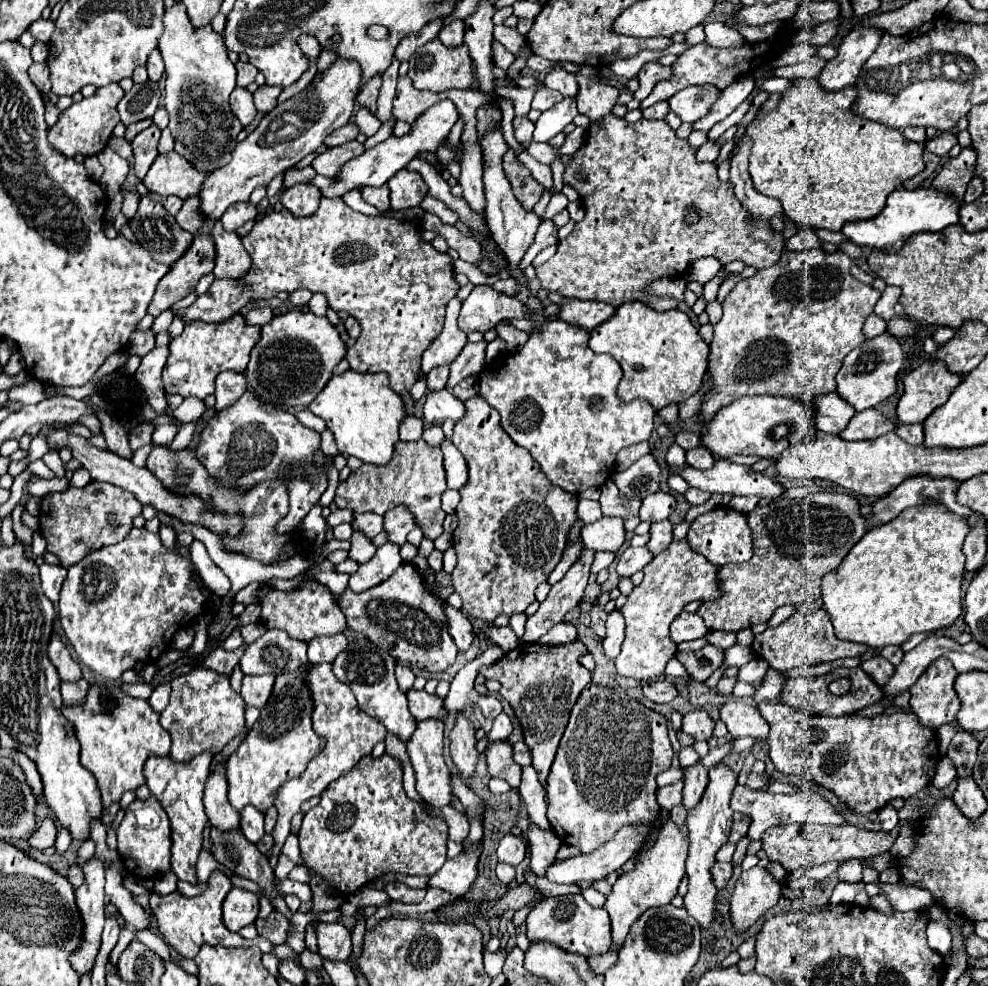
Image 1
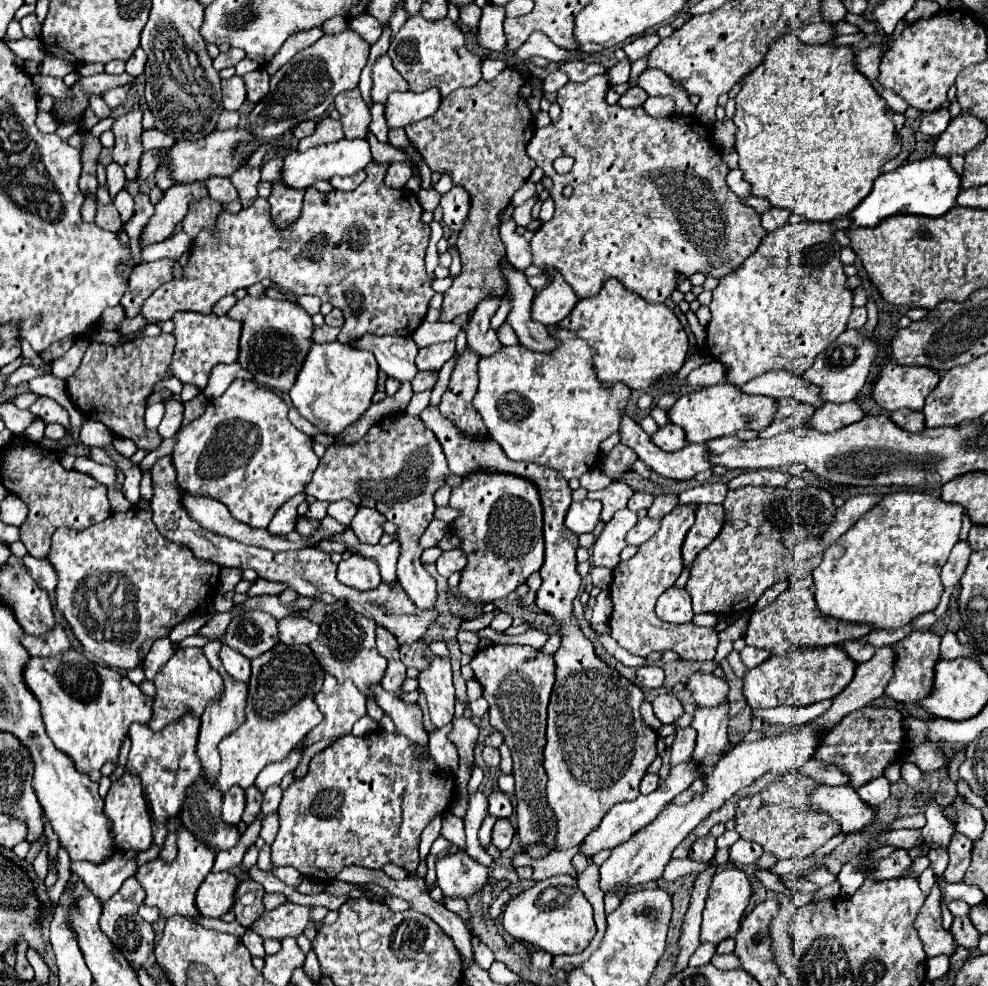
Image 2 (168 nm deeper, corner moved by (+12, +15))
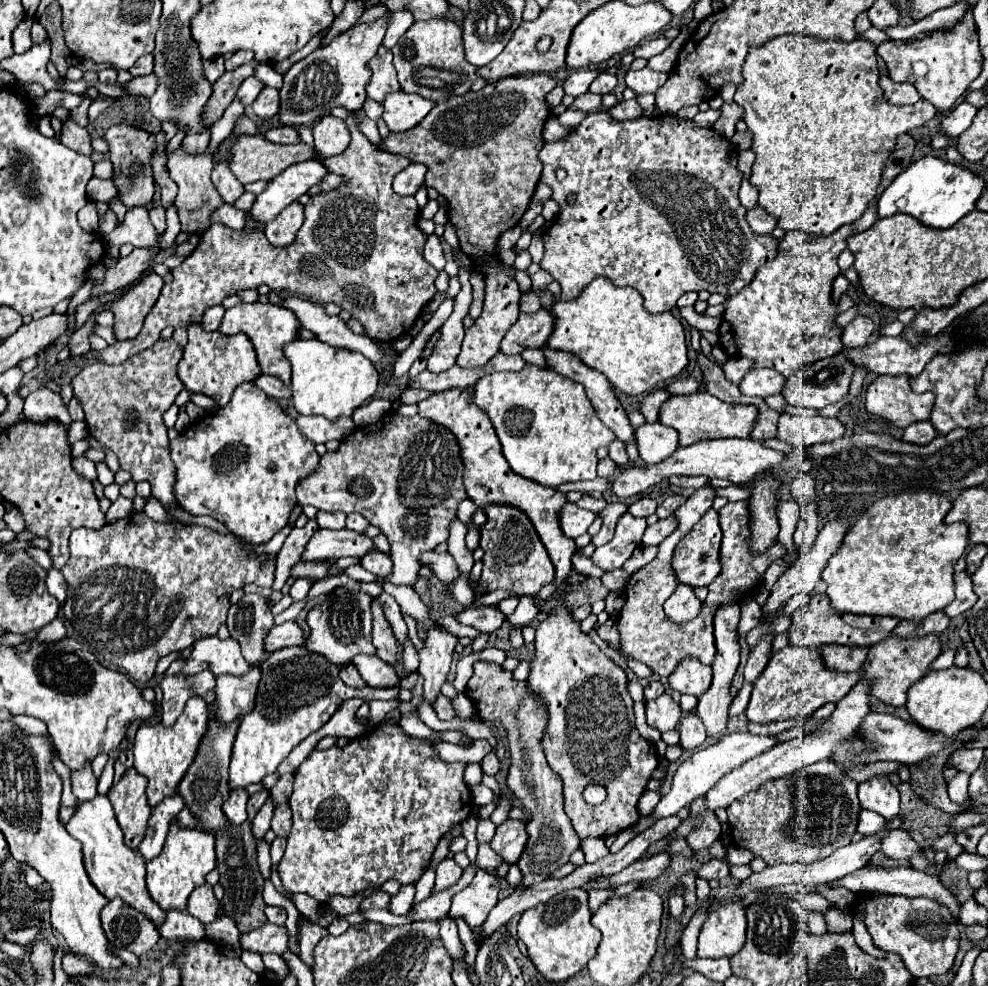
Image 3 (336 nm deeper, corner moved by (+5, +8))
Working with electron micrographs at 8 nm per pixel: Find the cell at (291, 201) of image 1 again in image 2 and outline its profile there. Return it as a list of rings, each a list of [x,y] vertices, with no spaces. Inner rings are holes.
[[[273,182],[273,190],[267,200],[271,204],[271,216],[279,228],[285,228],[299,218],[303,206],[303,194],[305,190],[299,188],[293,190],[293,188],[285,188],[285,184]]]

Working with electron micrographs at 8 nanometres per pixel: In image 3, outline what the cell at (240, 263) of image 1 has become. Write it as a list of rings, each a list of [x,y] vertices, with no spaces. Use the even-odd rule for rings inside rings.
[[[178,147],[172,153],[168,153],[168,163],[166,165],[168,165],[170,179],[178,185],[176,209],[178,209],[182,229],[188,231],[188,233],[196,233],[198,229],[208,229],[212,211],[224,203],[220,199],[216,187],[210,181],[212,155],[208,155],[208,153],[190,153],[190,151],[184,151],[182,147]]]

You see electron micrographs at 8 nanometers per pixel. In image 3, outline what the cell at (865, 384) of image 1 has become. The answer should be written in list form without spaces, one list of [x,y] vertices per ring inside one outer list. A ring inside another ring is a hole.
[[[838,353],[834,357],[820,359],[820,361],[812,363],[812,367],[804,367],[804,371],[798,371],[796,375],[788,377],[786,383],[784,383],[782,395],[790,405],[822,409],[822,407],[826,407],[830,403],[840,401],[848,393],[852,373],[854,373],[854,365],[842,353]]]

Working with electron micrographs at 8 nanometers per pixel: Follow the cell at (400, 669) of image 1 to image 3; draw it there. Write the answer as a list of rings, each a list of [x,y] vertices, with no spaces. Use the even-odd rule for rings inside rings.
[[[378,599],[372,601],[372,643],[376,647],[376,655],[382,661],[386,661],[390,665],[394,661],[398,661],[398,643],[396,643],[390,623],[384,617],[384,611],[378,603]]]

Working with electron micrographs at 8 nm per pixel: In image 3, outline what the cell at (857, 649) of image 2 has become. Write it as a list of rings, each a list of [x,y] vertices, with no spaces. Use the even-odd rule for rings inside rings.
[[[826,645],[826,647],[818,647],[818,651],[828,669],[846,671],[846,673],[850,671],[858,673],[868,655],[868,649],[848,647],[848,645]]]

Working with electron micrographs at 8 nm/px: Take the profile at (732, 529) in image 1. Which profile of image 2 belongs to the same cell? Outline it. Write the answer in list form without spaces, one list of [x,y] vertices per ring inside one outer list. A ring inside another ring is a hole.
[[[699,504],[695,510],[695,524],[687,532],[687,538],[683,542],[683,560],[685,566],[689,566],[695,556],[709,546],[717,534],[721,532],[725,522],[725,510],[721,504]]]

